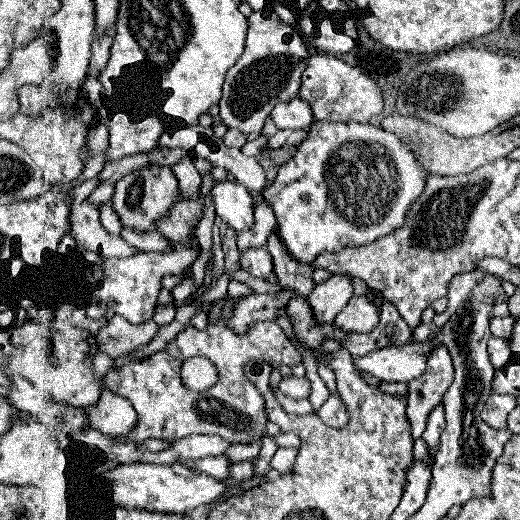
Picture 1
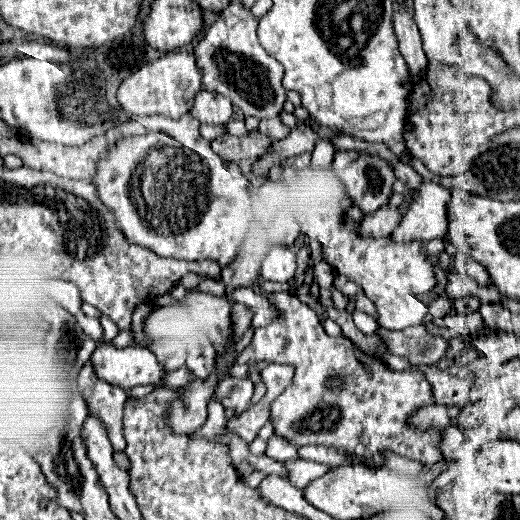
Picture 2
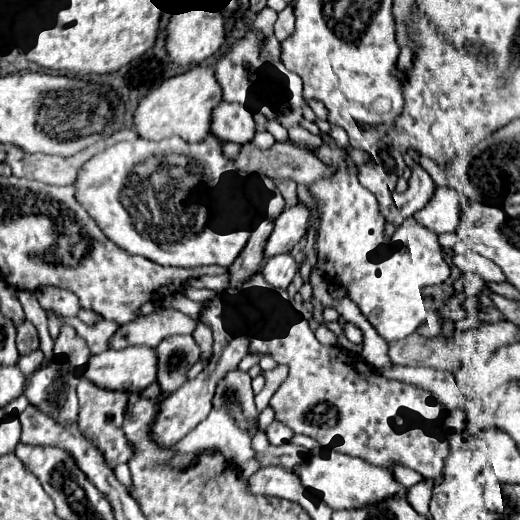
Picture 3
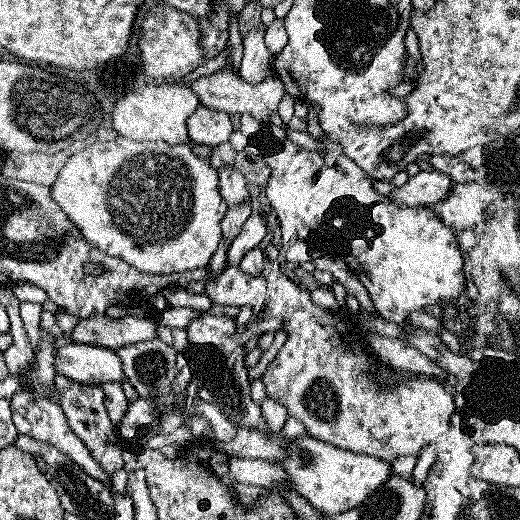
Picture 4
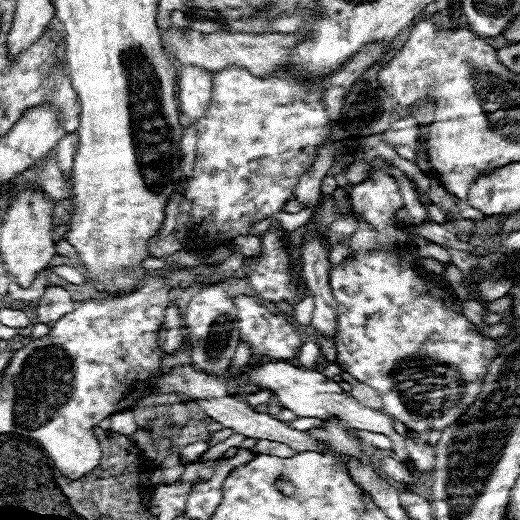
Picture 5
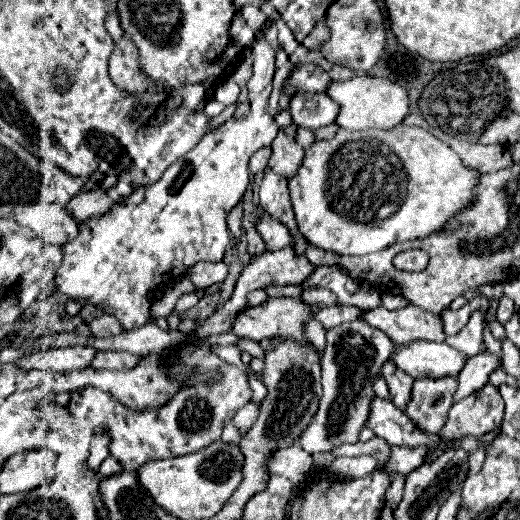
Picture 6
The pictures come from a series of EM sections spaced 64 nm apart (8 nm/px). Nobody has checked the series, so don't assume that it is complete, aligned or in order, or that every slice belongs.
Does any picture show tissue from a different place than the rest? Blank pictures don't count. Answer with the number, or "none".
5

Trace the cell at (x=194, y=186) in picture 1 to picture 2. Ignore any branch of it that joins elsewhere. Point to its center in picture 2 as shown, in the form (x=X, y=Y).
(x=322, y=157)

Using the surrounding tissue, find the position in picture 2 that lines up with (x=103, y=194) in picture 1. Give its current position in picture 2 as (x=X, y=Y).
(x=404, y=187)

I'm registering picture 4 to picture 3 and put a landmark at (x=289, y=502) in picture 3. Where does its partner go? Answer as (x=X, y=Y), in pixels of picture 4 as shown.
(x=284, y=500)

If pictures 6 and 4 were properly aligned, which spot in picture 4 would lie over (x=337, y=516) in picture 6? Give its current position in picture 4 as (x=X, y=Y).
(x=186, y=499)

